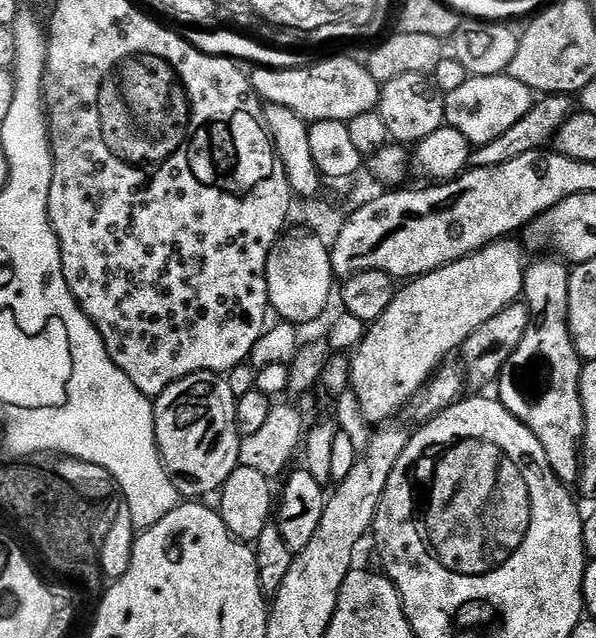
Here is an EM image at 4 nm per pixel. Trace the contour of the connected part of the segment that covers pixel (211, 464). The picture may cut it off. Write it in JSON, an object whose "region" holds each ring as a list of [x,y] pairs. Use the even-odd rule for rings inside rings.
{"region":[[[193,374],[157,395],[153,408],[157,446],[182,499],[205,500],[208,494],[216,495],[237,470],[242,440],[235,424],[237,399],[228,381],[216,374]]]}

